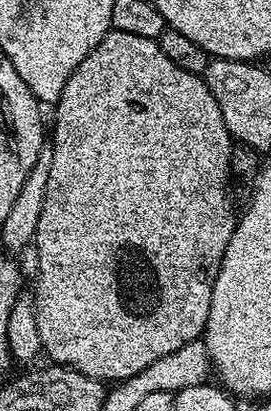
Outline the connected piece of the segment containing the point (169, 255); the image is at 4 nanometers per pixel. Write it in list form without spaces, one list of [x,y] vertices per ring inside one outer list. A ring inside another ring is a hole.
[[[113,30],[107,32],[105,38],[76,66],[76,70],[68,78],[68,86],[64,86],[64,94],[60,94],[58,103],[53,109],[54,112],[54,141],[49,145],[52,150],[52,170],[48,174],[48,194],[44,194],[44,210],[40,210],[40,222],[36,224],[36,234],[32,241],[33,251],[38,251],[38,281],[34,284],[34,313],[36,314],[36,330],[40,330],[40,342],[42,343],[42,352],[50,355],[49,359],[56,364],[63,364],[66,368],[80,370],[80,374],[88,374],[88,378],[96,378],[103,382],[117,382],[132,378],[132,374],[140,374],[144,366],[152,366],[156,358],[164,358],[164,354],[172,354],[172,350],[180,350],[188,342],[199,339],[203,335],[206,323],[208,322],[208,308],[212,306],[212,290],[218,277],[218,271],[224,258],[224,250],[228,250],[228,242],[234,233],[236,223],[236,212],[234,216],[234,204],[230,201],[230,192],[226,187],[232,184],[232,173],[230,170],[230,149],[232,147],[232,137],[229,134],[228,127],[224,124],[224,117],[220,114],[220,107],[216,104],[216,99],[209,92],[205,80],[197,72],[180,70],[180,66],[174,65],[160,50],[157,40],[140,38],[140,34],[124,34]],[[202,280],[202,305],[195,312],[186,312],[190,304],[186,301],[186,295],[189,294],[190,288],[194,288]]]

